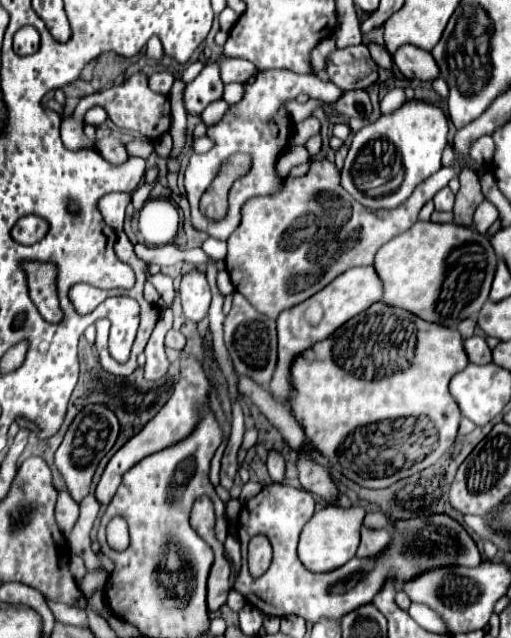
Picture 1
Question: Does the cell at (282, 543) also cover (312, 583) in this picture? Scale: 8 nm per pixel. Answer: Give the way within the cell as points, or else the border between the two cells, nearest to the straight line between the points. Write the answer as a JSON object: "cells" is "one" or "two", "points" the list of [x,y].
{"cells":"one","points":[[295,590]]}

